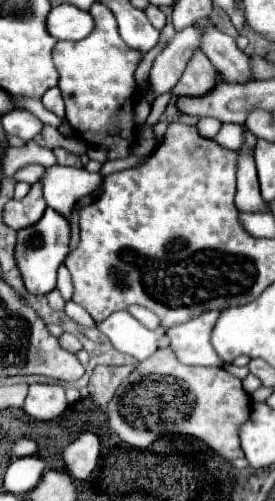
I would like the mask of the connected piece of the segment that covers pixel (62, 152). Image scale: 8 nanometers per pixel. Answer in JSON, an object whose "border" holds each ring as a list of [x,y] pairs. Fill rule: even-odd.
{"border":[[[57,148],[57,149],[54,149],[53,152],[55,153],[58,164],[60,164],[60,165],[73,166],[73,167],[77,167],[77,168],[83,167],[80,157],[67,151],[66,149]]]}

